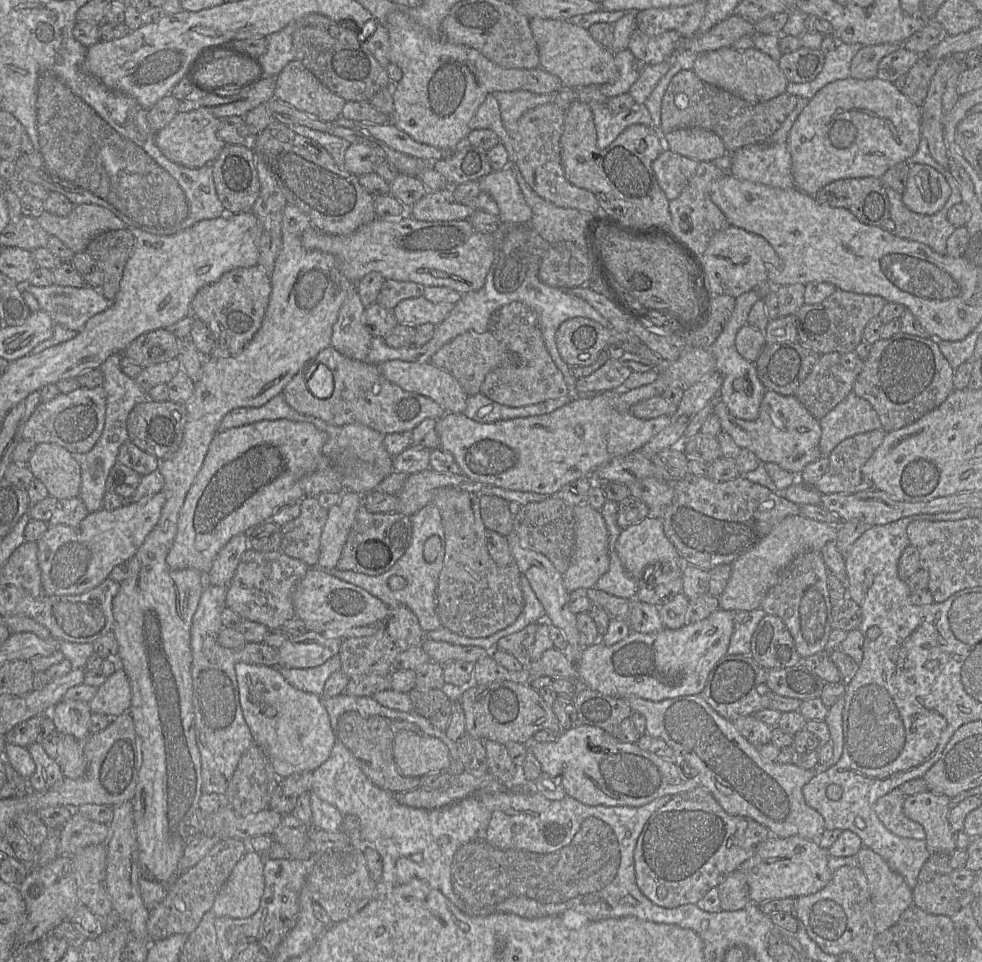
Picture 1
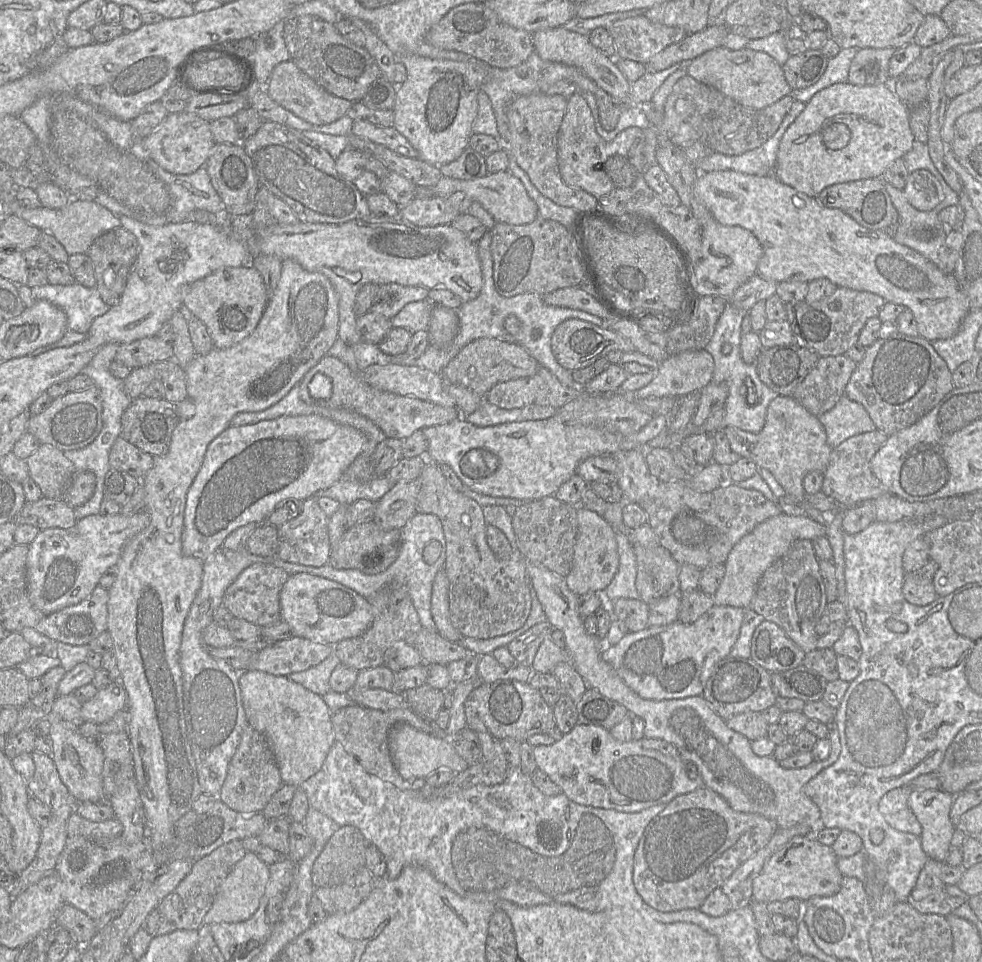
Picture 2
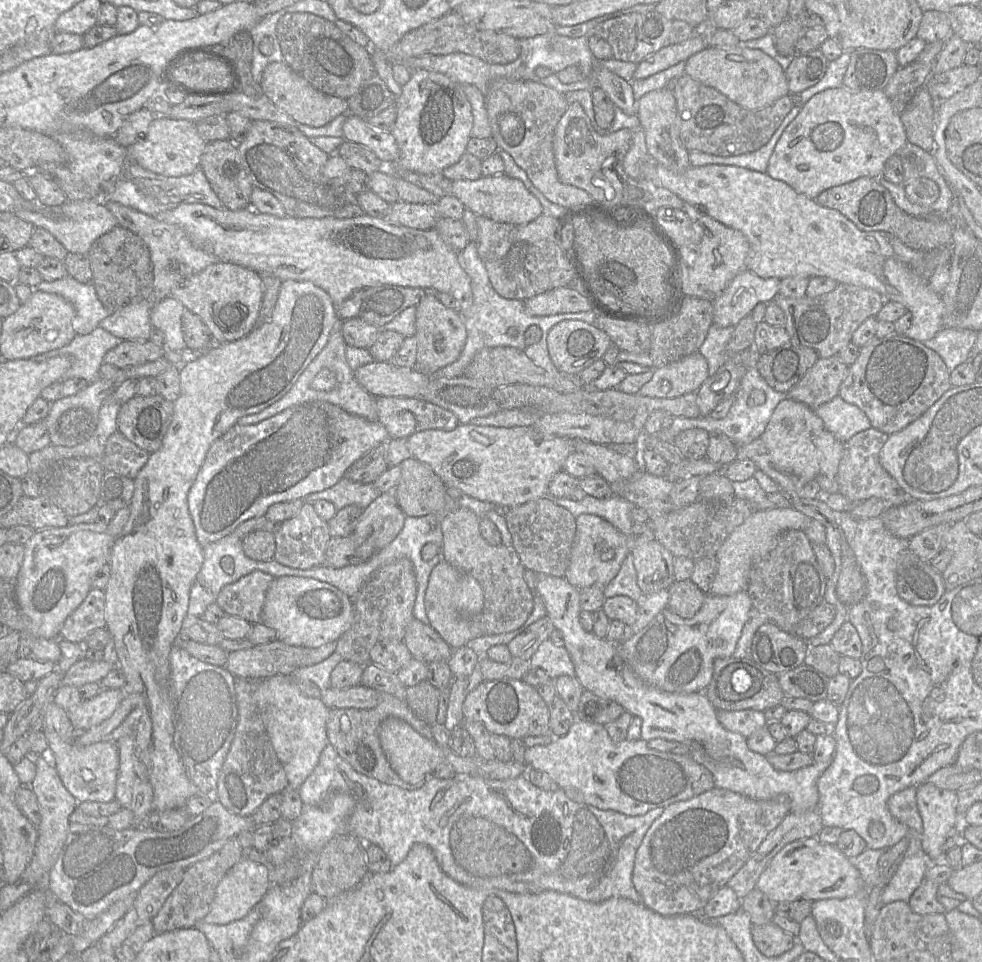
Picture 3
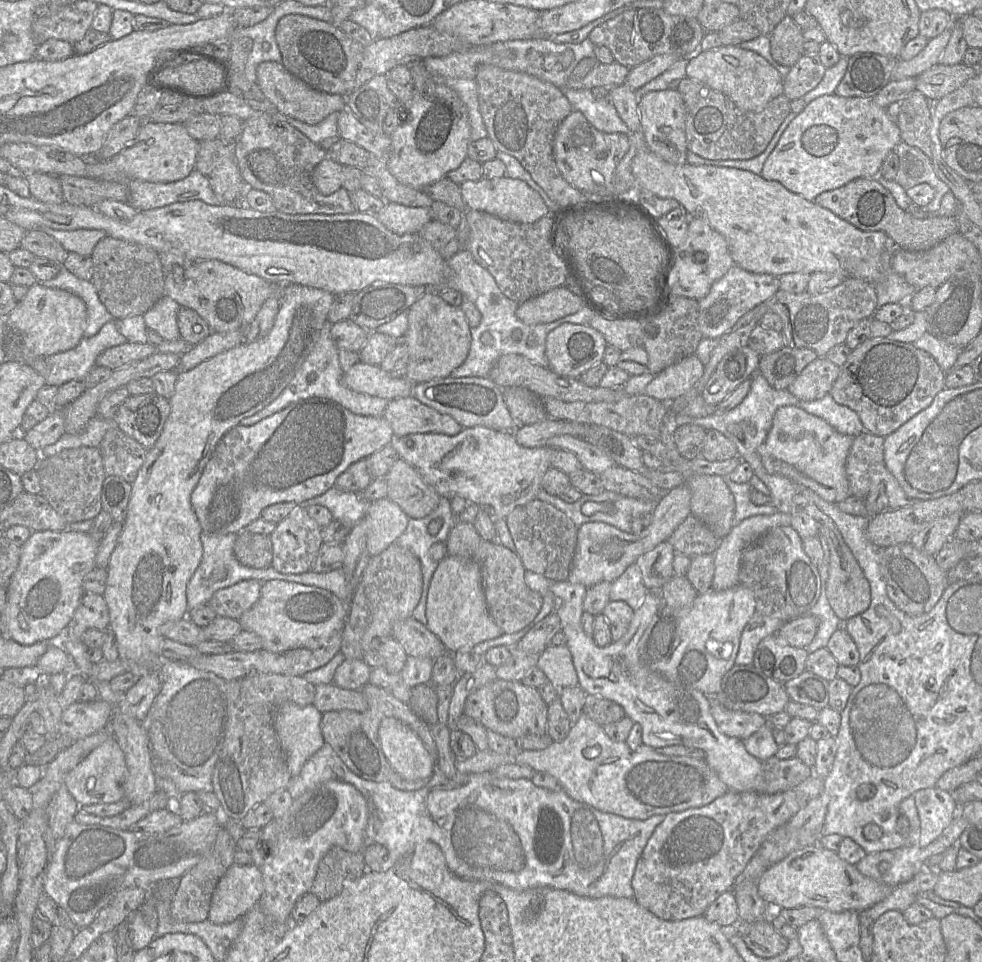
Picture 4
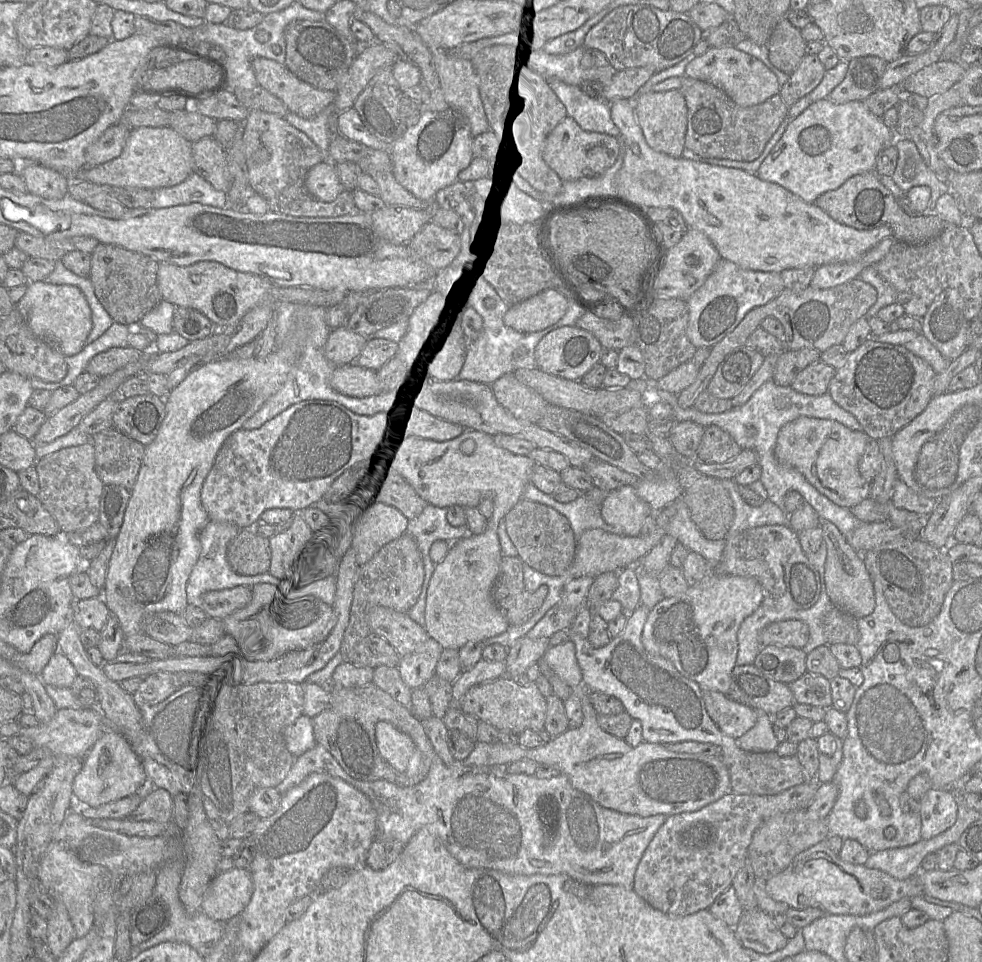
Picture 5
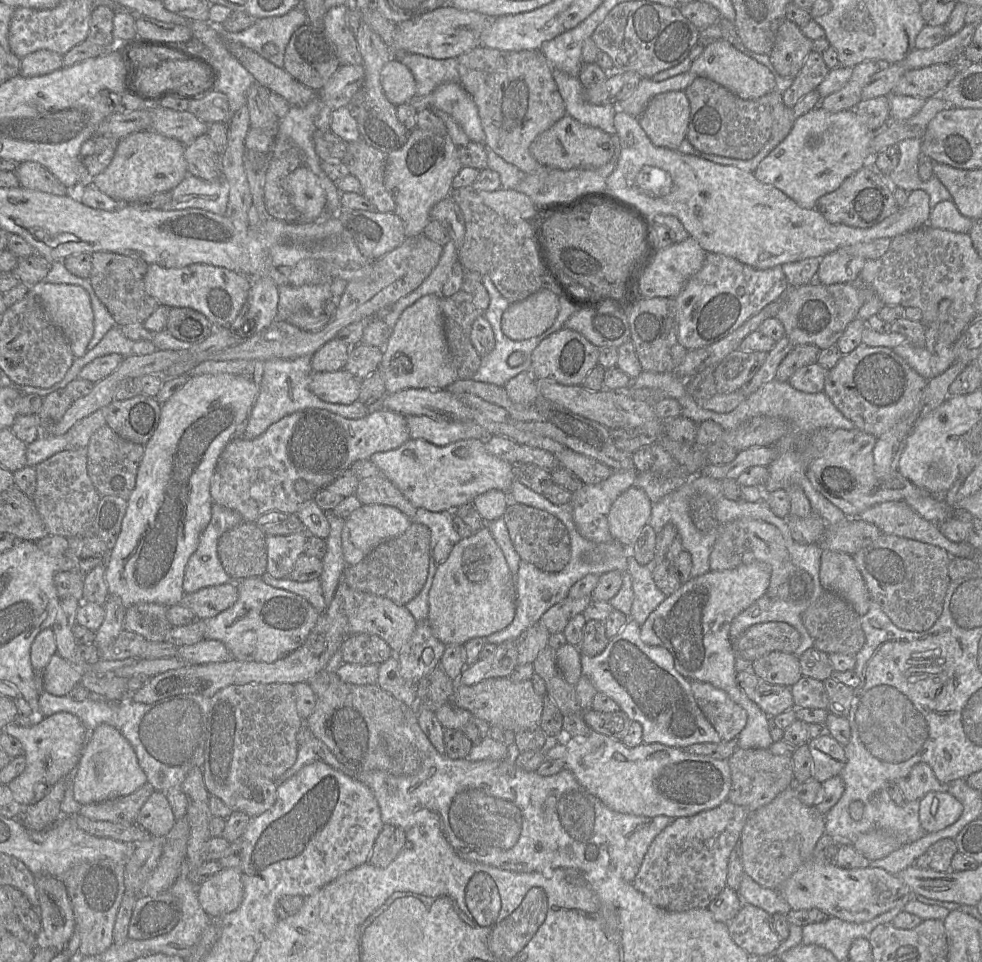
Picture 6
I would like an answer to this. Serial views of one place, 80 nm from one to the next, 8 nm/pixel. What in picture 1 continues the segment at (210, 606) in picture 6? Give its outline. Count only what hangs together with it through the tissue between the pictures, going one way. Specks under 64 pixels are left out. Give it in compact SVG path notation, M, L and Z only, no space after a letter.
M249 548L226 592L226 607L244 620L258 622L270 630L279 629L295 617L293 594L309 568L305 562L289 557L280 549L262 552Z

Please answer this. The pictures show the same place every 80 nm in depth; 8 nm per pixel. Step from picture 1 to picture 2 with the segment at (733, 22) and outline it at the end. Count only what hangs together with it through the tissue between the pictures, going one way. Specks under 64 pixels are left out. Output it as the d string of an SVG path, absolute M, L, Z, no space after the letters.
M711 23L700 32L688 34L681 41L673 43L649 59L646 72L660 72L680 62L694 58L720 47L730 28L724 23Z

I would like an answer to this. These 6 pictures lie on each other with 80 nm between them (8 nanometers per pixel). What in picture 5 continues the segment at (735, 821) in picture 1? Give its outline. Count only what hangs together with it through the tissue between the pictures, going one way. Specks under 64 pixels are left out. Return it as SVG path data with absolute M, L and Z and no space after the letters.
M817 781L802 783L774 795L730 792L698 811L667 817L646 848L635 872L633 890L653 908L670 916L686 916L708 909L726 891L737 872L748 861L748 847L754 832L769 818L788 811L807 809L818 789Z

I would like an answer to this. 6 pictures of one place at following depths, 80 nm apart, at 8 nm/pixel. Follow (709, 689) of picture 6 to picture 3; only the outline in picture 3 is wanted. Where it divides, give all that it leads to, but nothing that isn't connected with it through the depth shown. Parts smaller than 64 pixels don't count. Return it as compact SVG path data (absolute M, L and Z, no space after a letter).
M717 710L717 718L725 729L739 733L746 738L768 726L763 711L758 710Z

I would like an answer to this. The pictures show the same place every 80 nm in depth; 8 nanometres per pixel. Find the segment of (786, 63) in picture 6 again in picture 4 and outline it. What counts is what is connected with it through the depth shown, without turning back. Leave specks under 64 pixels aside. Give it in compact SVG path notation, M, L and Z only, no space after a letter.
M786 15L769 36L773 59L780 65L792 67L801 57L800 49L805 41L802 29Z

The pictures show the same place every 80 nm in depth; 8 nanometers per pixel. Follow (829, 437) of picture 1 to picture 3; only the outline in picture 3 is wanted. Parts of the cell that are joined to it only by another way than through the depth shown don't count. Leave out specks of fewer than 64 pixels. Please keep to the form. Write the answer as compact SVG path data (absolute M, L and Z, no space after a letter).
M838 395L820 405L814 413L823 421L826 429L843 443L872 427L868 417L859 407L844 401Z

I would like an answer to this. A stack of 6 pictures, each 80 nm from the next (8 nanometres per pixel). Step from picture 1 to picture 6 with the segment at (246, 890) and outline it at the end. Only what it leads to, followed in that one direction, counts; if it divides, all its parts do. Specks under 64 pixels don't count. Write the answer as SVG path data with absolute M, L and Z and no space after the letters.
M239 867L223 868L197 886L199 904L213 919L218 919L237 909L243 895Z

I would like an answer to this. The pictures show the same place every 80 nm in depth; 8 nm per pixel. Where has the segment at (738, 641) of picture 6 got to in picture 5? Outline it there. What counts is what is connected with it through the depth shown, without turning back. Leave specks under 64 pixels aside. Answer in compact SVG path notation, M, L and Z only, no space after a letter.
M799 620L781 621L765 627L760 635L761 648L775 645L802 649L809 641L809 628Z

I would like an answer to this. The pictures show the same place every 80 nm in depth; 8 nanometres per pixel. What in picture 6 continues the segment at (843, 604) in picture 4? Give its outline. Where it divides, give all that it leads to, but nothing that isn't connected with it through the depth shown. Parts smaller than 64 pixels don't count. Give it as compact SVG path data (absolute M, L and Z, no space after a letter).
M824 548L820 581L825 591L845 599L860 616L868 612L871 597L852 555Z

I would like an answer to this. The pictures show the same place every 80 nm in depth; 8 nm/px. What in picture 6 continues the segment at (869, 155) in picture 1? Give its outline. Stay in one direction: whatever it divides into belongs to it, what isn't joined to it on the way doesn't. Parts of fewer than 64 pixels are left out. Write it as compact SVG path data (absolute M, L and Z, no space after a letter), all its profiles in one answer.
M820 106L815 107L804 115L798 117L790 133L787 137L779 143L757 166L756 170L753 172L755 178L765 184L771 184L777 189L781 190L789 198L791 198L798 206L805 209L814 209L817 200L825 194L835 191L840 187L846 178L854 174L856 171L860 170L862 167L866 166L869 162L869 146L877 132L869 129L865 123L861 120L854 109L840 111L836 113L828 112L821 108Z

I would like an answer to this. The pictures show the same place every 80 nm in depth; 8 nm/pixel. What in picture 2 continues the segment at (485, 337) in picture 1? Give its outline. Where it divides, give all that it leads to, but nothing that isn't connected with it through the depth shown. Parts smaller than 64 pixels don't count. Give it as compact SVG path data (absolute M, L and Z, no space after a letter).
M478 338L466 346L445 366L442 374L446 381L471 389L485 397L497 383L535 375L539 364L518 343L494 338Z

